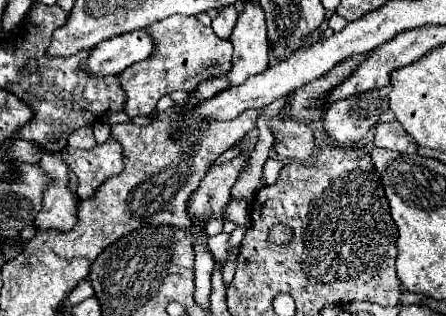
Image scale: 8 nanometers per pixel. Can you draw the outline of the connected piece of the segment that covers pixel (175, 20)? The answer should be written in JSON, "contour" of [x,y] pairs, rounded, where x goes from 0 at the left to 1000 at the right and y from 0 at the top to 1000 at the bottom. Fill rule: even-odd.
{"contour":[[[381,51],[341,76],[336,114],[345,120],[345,165],[318,190],[283,215],[265,234],[274,278],[287,304],[278,354],[300,367],[332,367],[350,348],[350,323],[395,285],[426,291],[448,259],[466,247],[489,247],[511,234],[511,209],[520,209],[520,139],[516,127],[484,120],[471,82],[457,82],[439,63],[439,51]]]}

